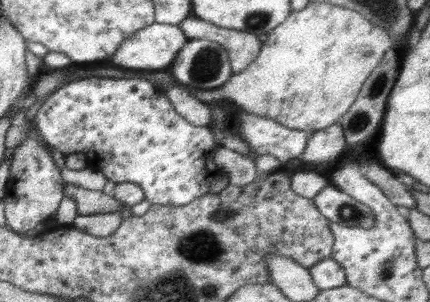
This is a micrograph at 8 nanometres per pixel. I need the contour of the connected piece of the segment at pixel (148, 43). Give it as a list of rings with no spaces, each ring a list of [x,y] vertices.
[[[154,22],[123,41],[110,59],[125,68],[166,70],[186,41],[179,25]]]

